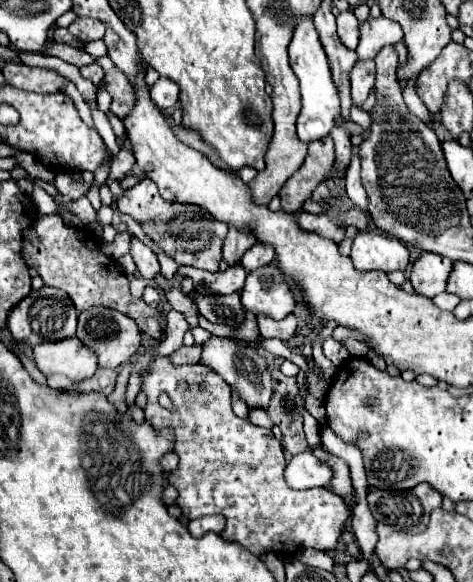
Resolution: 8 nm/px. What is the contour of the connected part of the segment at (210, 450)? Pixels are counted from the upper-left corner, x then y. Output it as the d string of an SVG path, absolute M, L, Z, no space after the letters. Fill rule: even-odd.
M156 357L144 371L142 389L148 395L148 405L144 409L146 421L152 423L158 431L170 427L176 433L174 451L180 455L180 465L168 475L168 483L178 487L180 495L176 503L188 519L222 513L226 517L226 529L222 537L226 541L236 541L244 545L254 555L260 555L262 551L274 551L286 559L292 559L300 549L306 547L314 547L320 551L336 547L342 527L350 515L350 509L346 507L342 497L338 497L330 489L290 489L284 481L286 459L280 441L272 435L272 431L250 425L246 419L234 415L230 403L230 387L218 375L212 375L204 365L174 367L168 357ZM160 393L168 393L168 397L176 405L174 413L160 407Z

